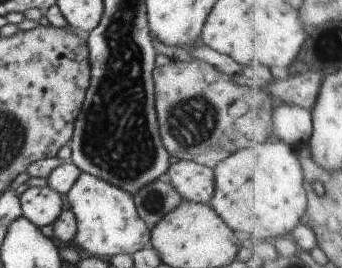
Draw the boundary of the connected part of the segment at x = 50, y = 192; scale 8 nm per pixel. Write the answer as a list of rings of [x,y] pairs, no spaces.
[[[30,186],[20,195],[22,215],[37,227],[51,226],[63,211],[63,197],[52,188]]]

